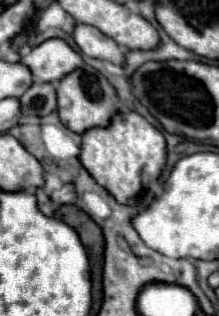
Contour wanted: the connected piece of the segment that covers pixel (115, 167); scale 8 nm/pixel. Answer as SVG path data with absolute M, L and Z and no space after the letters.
M120 112L112 118L108 128L92 128L92 130L84 132L84 136L82 136L80 162L84 164L84 168L92 174L92 178L100 186L104 186L120 204L128 204L128 206L134 206L136 196L140 196L152 180L160 178L160 174L166 166L166 156L168 156L168 150L166 150L166 140L164 140L162 132L156 130L146 118L142 118L136 112L128 112L128 114Z

